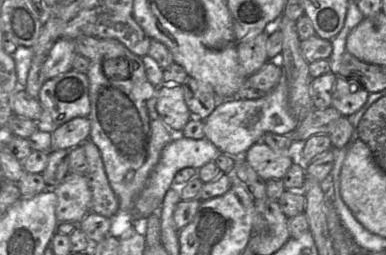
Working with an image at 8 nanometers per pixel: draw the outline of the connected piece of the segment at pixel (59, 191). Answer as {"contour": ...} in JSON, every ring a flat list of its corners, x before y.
{"contour":[[69,172,61,183,51,188,56,194,56,219,59,223,79,224,91,211,91,190,85,174]]}

